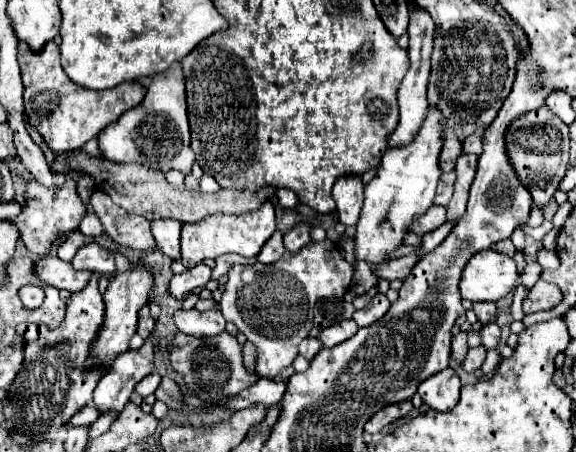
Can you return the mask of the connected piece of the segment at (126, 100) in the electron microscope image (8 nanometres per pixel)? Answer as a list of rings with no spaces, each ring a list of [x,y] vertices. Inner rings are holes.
[[[49,41],[41,55],[33,55],[25,43],[19,43],[19,65],[25,85],[25,113],[29,123],[41,133],[49,147],[57,153],[81,149],[89,139],[97,137],[121,113],[137,107],[145,97],[145,87],[137,81],[125,81],[113,89],[93,91],[75,85],[59,63],[59,47]]]

